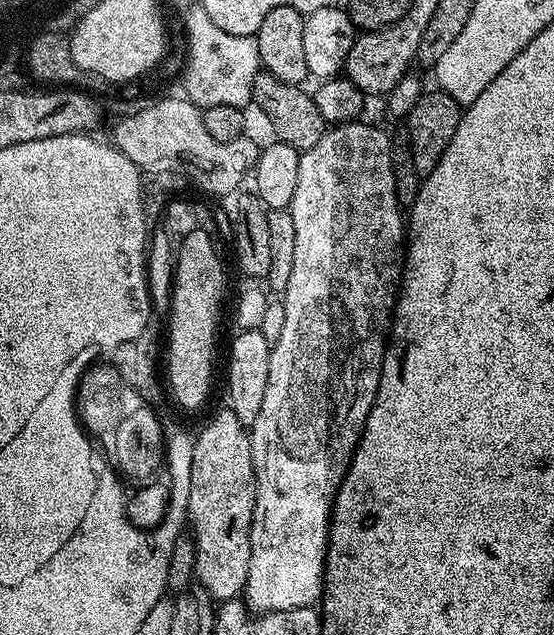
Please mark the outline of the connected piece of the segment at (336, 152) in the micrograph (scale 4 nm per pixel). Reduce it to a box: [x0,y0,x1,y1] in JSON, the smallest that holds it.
[244,120,404,616]

